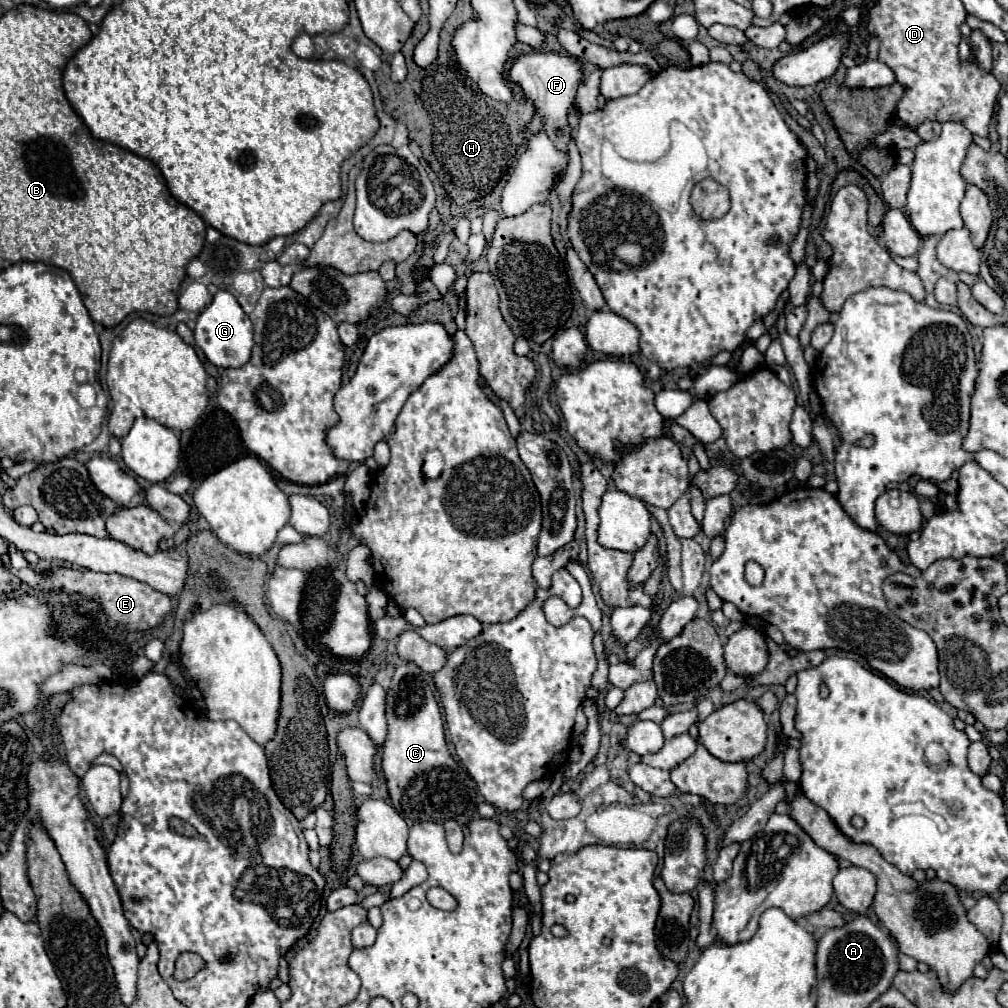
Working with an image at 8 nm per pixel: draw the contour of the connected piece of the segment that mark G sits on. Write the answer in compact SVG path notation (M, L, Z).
M217 291L211 303L199 313L197 325L193 329L197 347L215 367L241 367L251 357L253 347L253 325L237 299L229 291Z

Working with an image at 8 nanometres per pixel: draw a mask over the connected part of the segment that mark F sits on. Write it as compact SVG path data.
M531 51L519 55L509 71L507 81L515 83L523 91L523 99L531 101L535 107L535 113L541 117L541 129L547 133L547 137L553 141L555 149L561 153L567 153L567 145L571 141L571 125L569 125L569 109L577 107L577 89L583 83L583 65L579 59L555 51Z

